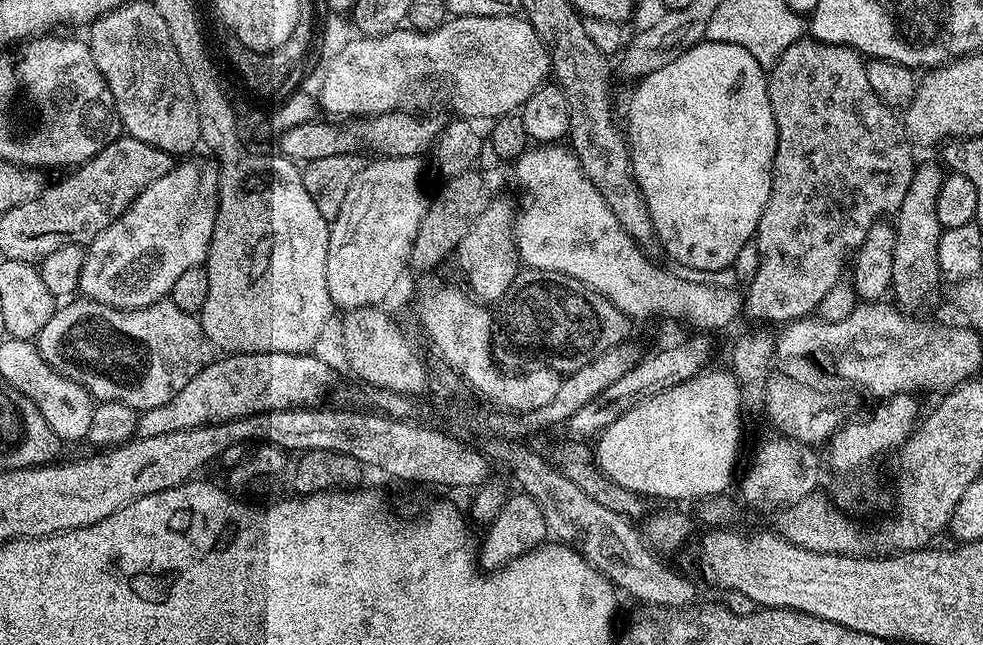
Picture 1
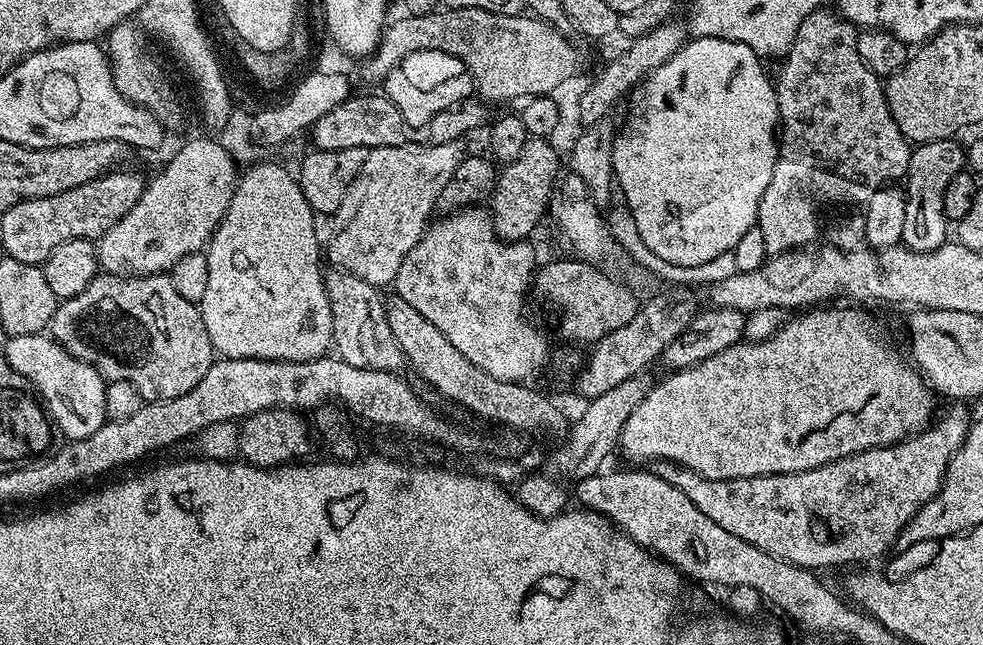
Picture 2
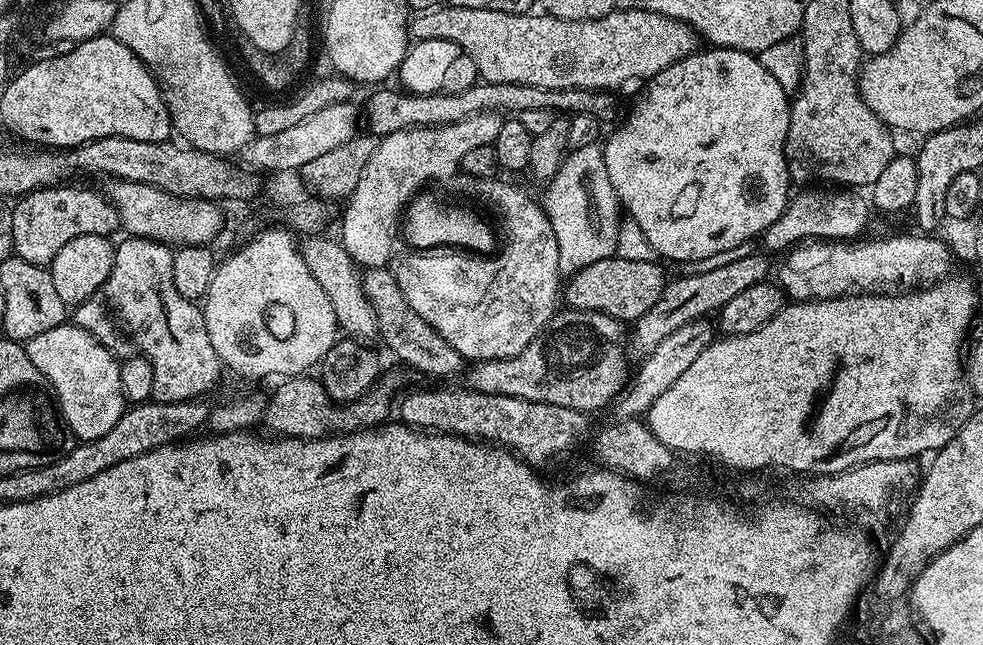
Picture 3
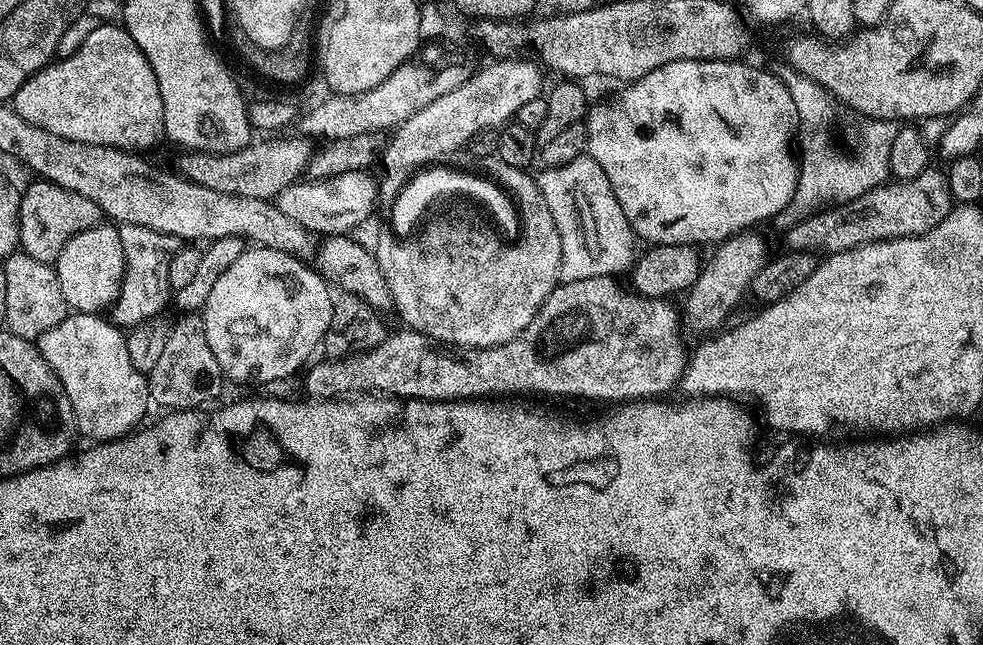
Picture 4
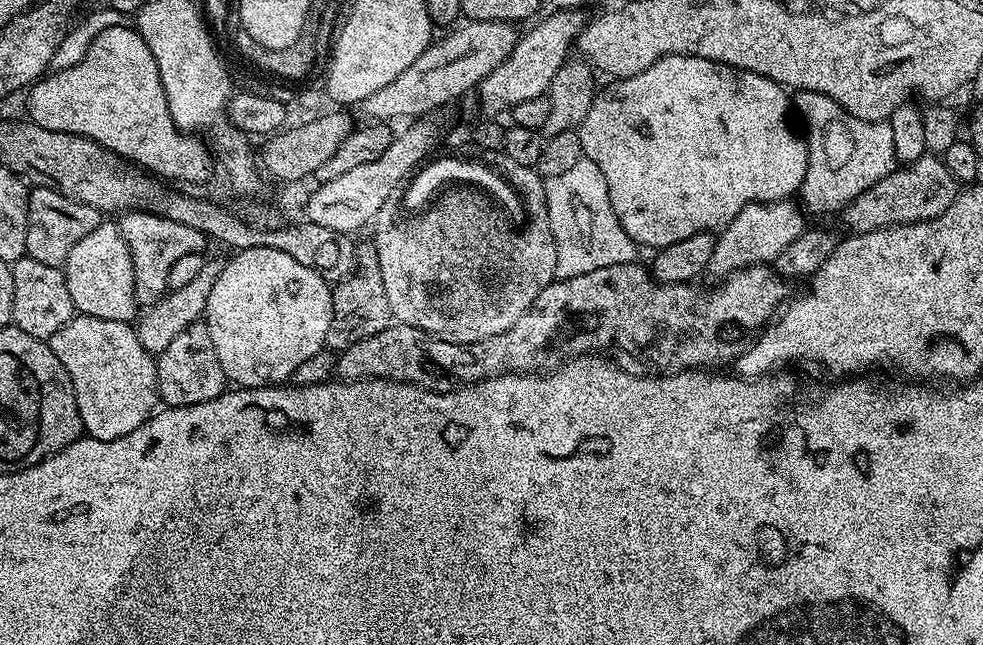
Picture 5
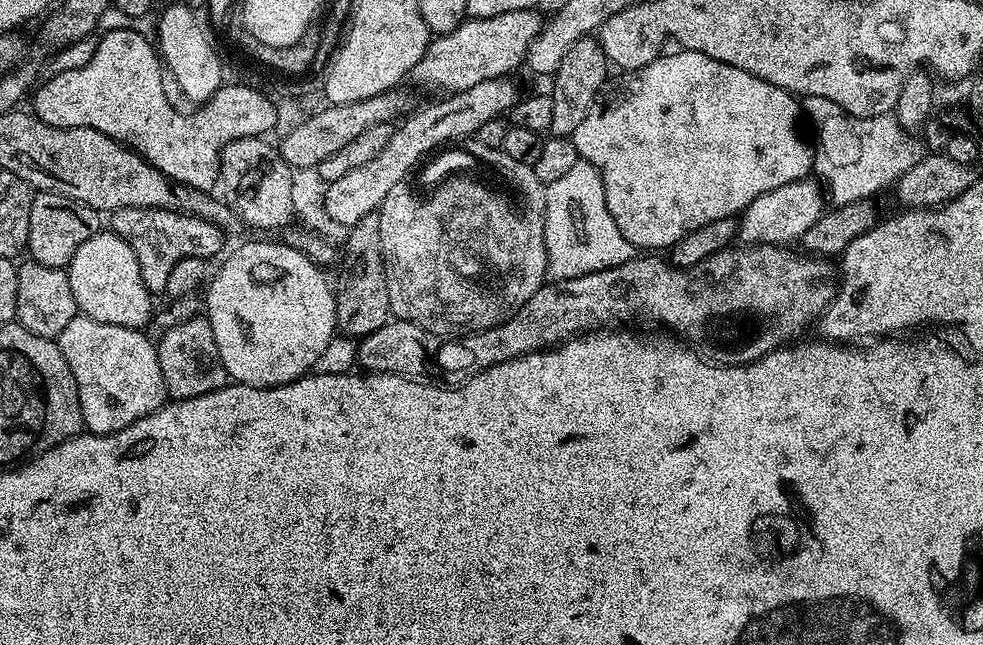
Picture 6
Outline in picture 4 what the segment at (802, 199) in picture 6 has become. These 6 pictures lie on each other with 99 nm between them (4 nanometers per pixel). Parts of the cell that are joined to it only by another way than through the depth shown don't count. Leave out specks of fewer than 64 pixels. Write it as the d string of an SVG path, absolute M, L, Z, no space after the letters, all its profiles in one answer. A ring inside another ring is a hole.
M749 230L741 232L739 236L731 236L713 251L717 252L709 260L707 257L706 263L700 269L698 282L683 297L682 332L685 337L688 335L704 338L729 323L728 315L735 310L736 303L746 296L754 274L758 274L758 270L762 270L762 266L770 259L763 238L754 235L756 234Z

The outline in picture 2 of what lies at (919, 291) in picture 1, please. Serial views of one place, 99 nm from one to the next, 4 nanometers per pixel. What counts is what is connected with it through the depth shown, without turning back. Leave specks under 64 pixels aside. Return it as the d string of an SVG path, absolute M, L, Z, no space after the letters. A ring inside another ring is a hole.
M955 139L935 140L918 144L912 148L912 157L908 163L908 174L906 177L906 226L902 226L903 247L915 252L933 252L946 243L950 236L950 222L942 210L942 197L946 194L946 186L950 186L950 178L954 178L959 172L965 171L966 152L963 147L956 145Z

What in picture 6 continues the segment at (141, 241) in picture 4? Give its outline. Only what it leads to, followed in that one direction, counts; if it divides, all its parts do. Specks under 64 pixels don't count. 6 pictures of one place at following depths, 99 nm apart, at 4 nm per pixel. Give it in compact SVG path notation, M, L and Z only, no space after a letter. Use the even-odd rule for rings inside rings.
M165 206L119 208L111 213L110 220L111 231L119 234L128 243L130 250L134 250L134 258L138 258L138 270L142 270L142 282L146 282L149 292L153 294L164 292L166 282L178 262L186 258L198 258L208 262L211 261L211 256L219 257L225 251L225 229L203 220L202 217L172 211Z

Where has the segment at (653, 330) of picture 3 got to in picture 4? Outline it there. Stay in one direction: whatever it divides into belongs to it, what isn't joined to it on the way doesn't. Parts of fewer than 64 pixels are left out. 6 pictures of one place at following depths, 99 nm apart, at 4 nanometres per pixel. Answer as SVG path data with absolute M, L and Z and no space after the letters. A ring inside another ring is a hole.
M929 168L918 178L885 182L856 200L840 202L797 219L796 225L784 236L784 248L789 252L833 256L876 241L921 236L940 224L951 212L953 204L945 175Z

